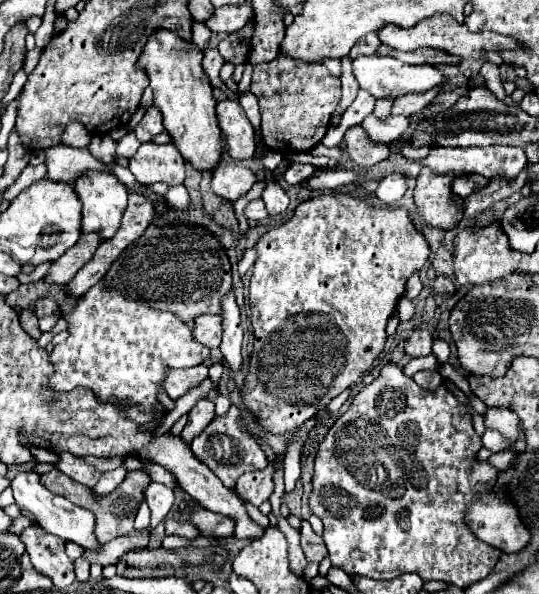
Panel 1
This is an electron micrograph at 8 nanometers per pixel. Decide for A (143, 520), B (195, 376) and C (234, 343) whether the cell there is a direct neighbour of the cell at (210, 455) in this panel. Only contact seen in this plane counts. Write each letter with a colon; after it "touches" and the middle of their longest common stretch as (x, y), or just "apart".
A: apart
B: apart
C: apart

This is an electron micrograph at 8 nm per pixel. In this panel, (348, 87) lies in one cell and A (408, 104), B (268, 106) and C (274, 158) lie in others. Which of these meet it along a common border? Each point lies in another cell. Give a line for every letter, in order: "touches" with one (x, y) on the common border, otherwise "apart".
A: apart
B: touches (340, 93)
C: apart

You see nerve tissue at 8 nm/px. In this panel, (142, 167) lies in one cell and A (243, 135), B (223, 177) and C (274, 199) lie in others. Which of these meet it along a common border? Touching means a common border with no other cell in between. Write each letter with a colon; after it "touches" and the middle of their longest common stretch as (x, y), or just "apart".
A: apart
B: apart
C: apart

